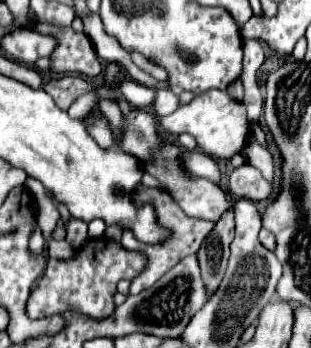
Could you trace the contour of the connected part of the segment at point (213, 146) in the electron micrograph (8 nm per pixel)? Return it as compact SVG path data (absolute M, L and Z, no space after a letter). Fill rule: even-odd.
M207 90L203 96L197 96L189 104L179 106L177 112L159 118L159 122L161 122L161 130L165 130L167 134L189 132L197 140L197 146L203 152L223 160L229 160L231 156L239 154L251 136L245 104L233 100L223 90Z

